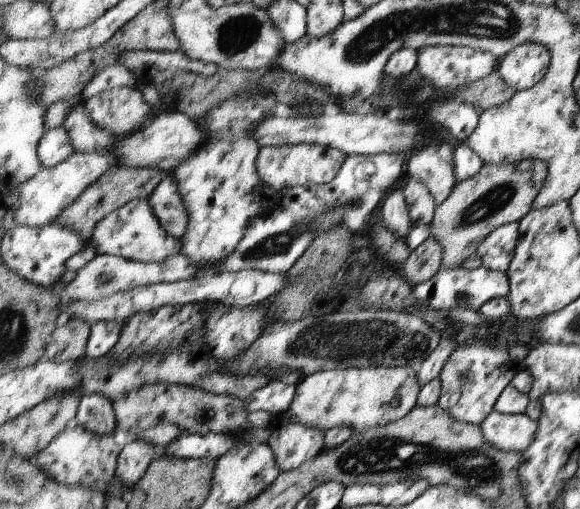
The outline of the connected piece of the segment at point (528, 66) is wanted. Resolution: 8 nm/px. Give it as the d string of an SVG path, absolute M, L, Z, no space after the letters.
M526 42L517 45L496 66L501 78L516 91L522 91L536 85L541 79L547 79L551 71L551 51L541 43Z

